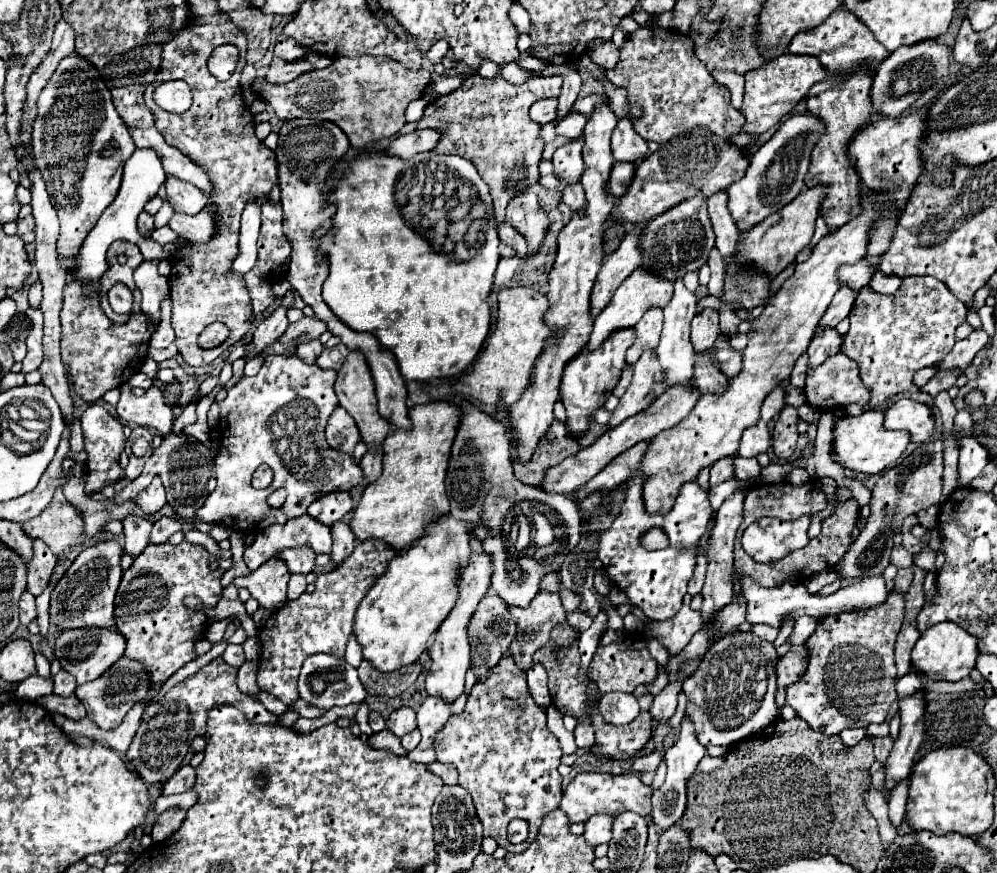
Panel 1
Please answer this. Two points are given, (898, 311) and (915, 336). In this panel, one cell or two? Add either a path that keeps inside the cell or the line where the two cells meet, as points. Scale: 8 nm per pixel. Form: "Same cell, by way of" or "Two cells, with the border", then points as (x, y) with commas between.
Same cell, by way of (916, 332)

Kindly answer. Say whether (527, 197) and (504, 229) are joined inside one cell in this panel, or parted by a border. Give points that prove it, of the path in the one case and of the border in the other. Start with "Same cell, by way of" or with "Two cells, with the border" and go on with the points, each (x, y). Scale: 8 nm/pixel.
Two cells, with the border (506, 221), (509, 224), (511, 224), (513, 228), (516, 228), (525, 237), (525, 240), (528, 242), (530, 248), (530, 252)

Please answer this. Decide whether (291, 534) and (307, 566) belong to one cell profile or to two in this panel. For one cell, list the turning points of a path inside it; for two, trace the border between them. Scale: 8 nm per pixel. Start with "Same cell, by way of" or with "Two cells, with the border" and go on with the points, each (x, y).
Two cells, with the border (276, 557), (277, 552), (284, 551), (285, 548), (296, 548), (301, 546), (309, 546), (309, 548), (312, 548), (315, 551), (316, 555)

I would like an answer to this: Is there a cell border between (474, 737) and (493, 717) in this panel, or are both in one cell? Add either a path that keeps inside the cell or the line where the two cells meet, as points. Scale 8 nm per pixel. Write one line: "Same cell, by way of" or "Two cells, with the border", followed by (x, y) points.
Same cell, by way of (475, 740)

